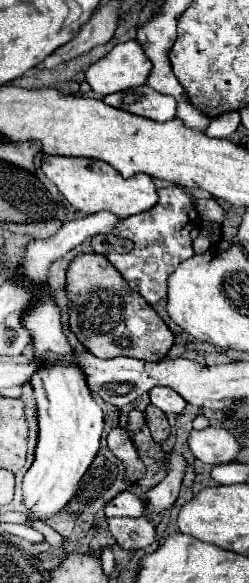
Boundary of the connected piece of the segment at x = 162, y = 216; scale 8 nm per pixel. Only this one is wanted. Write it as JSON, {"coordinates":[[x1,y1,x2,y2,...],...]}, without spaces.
{"coordinates":[[180,187,160,189,158,195,160,195,158,203,150,211,130,215,120,223,116,223,112,229,112,235,116,237,126,239,128,233,128,239,134,243,134,249,126,255,118,255,118,253,106,255,106,259,122,273,126,283,136,293,140,293,150,305,158,305,162,299,166,299,168,277,178,267,178,263,188,257,194,257,190,231,196,225,200,225,200,215,198,211,194,211,192,197,184,193]]}

